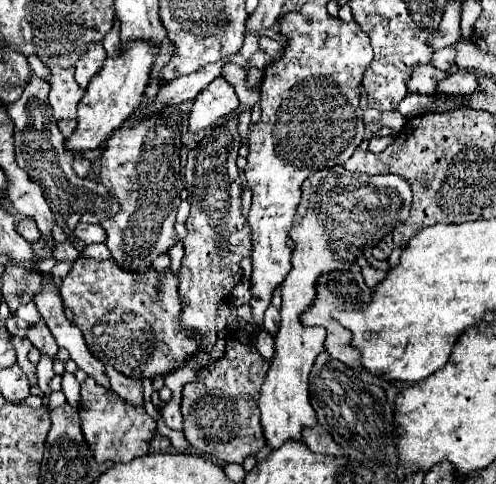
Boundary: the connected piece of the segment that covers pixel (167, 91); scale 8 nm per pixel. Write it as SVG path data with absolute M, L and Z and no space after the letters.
M221 59L219 63L201 67L199 71L195 71L191 75L173 79L171 83L167 83L167 87L163 87L159 91L159 99L147 109L147 113L155 113L167 105L175 105L175 103L179 105L179 103L195 99L195 95L199 95L215 77L221 75L221 69L225 63L227 63L227 59Z

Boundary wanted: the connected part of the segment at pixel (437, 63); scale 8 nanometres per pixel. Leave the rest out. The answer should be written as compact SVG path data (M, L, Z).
M451 45L451 47L435 51L435 55L431 59L431 65L441 69L441 71L449 71L455 65L455 57L457 57L457 49L455 49L455 45Z

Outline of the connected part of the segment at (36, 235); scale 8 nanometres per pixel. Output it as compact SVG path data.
M23 219L19 225L17 225L17 231L21 237L25 237L29 243L37 243L41 239L41 233L39 229L35 227L35 221L33 219Z

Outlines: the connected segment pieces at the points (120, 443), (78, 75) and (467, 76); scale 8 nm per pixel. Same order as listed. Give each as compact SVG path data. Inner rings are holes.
M85 379L80 384L80 390L81 401L78 409L81 429L87 439L87 447L91 449L97 463L125 463L151 451L151 439L157 433L157 423L153 417L147 415L143 405L127 403L117 393L99 387L93 379Z
M93 43L89 47L89 51L77 61L75 65L75 81L79 83L79 87L87 87L87 83L103 69L103 61L107 59L105 49L101 43Z
M459 69L457 73L449 75L447 79L443 79L437 87L437 93L453 93L453 95L471 95L473 91L477 91L479 87L479 79L473 71L465 71Z

